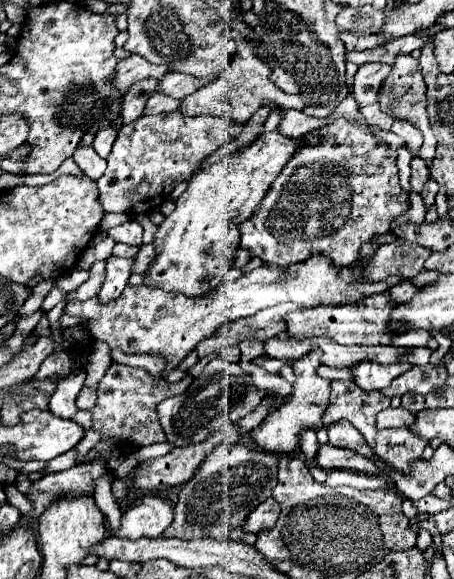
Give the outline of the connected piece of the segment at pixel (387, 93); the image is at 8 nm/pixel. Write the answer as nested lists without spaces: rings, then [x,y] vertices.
[[[402,54],[402,56],[396,58],[388,78],[384,80],[384,86],[380,88],[378,104],[380,104],[380,110],[384,114],[392,114],[394,118],[406,120],[406,122],[414,124],[424,134],[424,162],[430,166],[432,158],[436,154],[436,138],[434,138],[434,134],[430,130],[428,114],[426,114],[426,84],[424,84],[424,78],[420,74],[420,64],[418,64],[418,60],[414,56]]]

